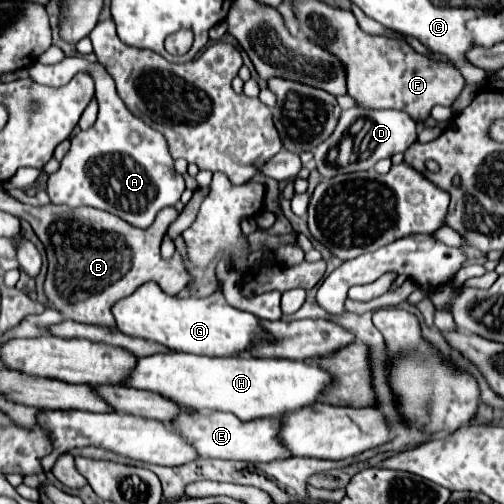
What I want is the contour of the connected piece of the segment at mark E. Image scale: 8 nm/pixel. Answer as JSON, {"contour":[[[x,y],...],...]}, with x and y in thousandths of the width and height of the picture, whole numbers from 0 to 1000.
{"contour":[[[393,817],[361,821],[345,833],[345,849],[393,893],[401,909],[440,909],[440,913],[488,913],[488,917],[544,917],[571,913],[579,897],[556,873],[556,829],[512,829],[496,837],[476,837],[452,817]]]}

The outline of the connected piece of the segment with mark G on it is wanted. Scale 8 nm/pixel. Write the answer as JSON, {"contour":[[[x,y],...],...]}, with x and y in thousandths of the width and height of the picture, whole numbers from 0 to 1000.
{"contour":[[[435,558],[433,575],[413,591],[333,587],[317,575],[313,563],[294,560],[278,567],[262,587],[234,595],[222,611],[222,623],[242,663],[321,683],[341,698],[349,694],[409,706],[476,706],[492,698],[508,679],[544,679],[544,667],[520,655],[516,631],[448,603]]]}

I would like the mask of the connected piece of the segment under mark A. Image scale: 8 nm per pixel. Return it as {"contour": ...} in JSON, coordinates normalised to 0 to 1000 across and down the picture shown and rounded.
{"contour":[[[127,115],[107,131],[87,131],[79,123],[60,131],[60,155],[95,171],[123,171],[151,143],[183,143],[187,151],[190,198],[198,210],[194,238],[179,258],[143,274],[143,294],[127,310],[119,337],[99,345],[91,381],[107,405],[135,405],[139,413],[183,409],[270,452],[294,452],[321,413],[345,409],[357,397],[365,353],[345,337],[345,317],[325,270],[250,214],[230,183],[222,151],[202,127],[183,127],[167,115]]]}

